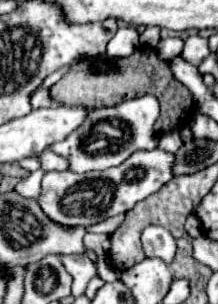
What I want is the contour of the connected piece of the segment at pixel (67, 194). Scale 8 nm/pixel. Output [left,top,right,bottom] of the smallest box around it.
[38,148,174,228]

